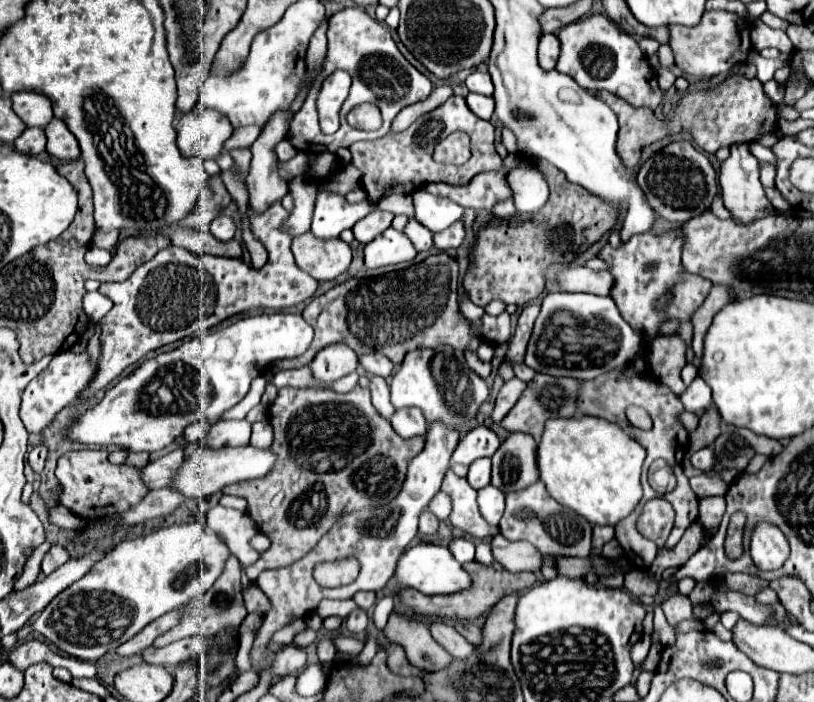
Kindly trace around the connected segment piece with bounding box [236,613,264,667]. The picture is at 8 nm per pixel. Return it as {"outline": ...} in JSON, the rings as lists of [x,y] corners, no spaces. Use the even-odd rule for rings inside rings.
{"outline":[[[250,613],[239,626],[240,639],[239,648],[236,654],[236,663],[242,667],[242,663],[250,663],[249,652],[251,650],[256,633],[263,623],[264,617],[257,613]]]}

